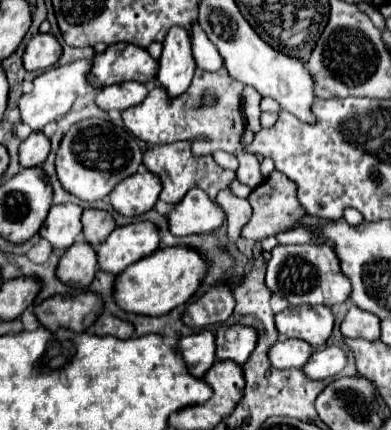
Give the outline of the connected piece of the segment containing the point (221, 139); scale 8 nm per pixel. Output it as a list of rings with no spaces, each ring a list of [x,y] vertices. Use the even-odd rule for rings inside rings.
[[[225,68],[217,72],[195,70],[195,78],[189,90],[183,92],[177,100],[167,102],[165,92],[161,92],[161,86],[157,86],[139,106],[127,108],[123,112],[123,124],[133,136],[147,144],[171,144],[177,140],[189,140],[195,156],[213,154],[215,150],[227,150],[239,160],[237,178],[249,188],[257,188],[257,184],[261,184],[263,180],[259,172],[259,160],[255,158],[255,154],[243,152],[241,146],[241,134],[245,130],[245,120],[241,116],[241,90],[243,86],[235,80],[229,80]]]

